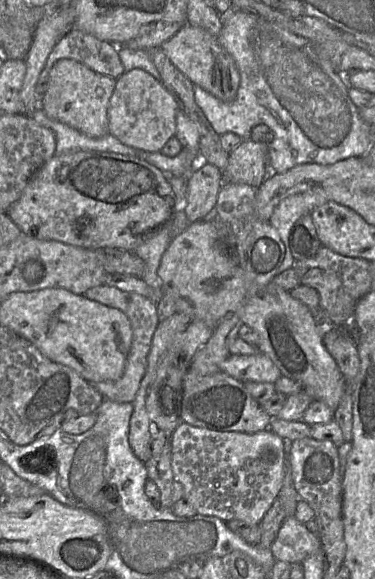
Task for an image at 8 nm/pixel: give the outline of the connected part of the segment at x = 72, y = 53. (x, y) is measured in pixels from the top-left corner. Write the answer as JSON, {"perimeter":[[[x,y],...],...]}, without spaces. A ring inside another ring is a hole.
{"perimeter":[[[72,28],[56,42],[48,55],[40,82],[36,86],[36,93],[40,97],[47,90],[53,65],[60,59],[78,61],[91,70],[114,79],[119,78],[125,71],[116,45],[98,40],[86,32]]]}

